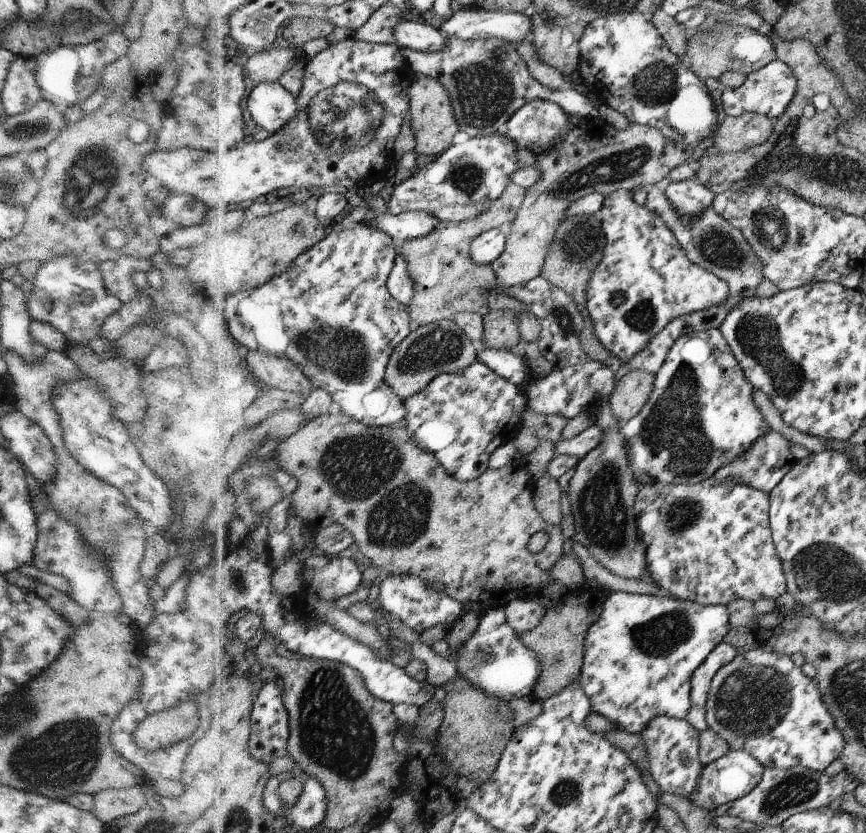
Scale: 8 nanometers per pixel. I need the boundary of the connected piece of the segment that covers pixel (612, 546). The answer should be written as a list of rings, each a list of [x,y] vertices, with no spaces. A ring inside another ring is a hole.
[[[609,396],[596,401],[595,425],[605,432],[603,442],[579,460],[570,480],[570,505],[576,534],[574,540],[585,546],[590,555],[613,575],[626,579],[646,579],[645,552],[648,548],[637,532],[634,511],[641,484],[633,474],[627,439],[620,433],[621,424],[611,414]]]

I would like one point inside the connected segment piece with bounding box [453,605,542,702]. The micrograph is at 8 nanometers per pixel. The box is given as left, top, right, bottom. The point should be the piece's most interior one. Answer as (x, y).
(495, 660)

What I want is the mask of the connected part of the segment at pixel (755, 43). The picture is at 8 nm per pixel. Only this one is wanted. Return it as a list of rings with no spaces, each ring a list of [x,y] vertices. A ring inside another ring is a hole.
[[[710,20],[708,23],[710,24],[710,31],[702,33],[700,30],[696,30],[687,42],[687,65],[699,77],[718,78],[726,70],[749,75],[776,60],[777,51],[772,39],[768,35],[759,33],[757,29],[750,29],[744,25],[726,26]]]

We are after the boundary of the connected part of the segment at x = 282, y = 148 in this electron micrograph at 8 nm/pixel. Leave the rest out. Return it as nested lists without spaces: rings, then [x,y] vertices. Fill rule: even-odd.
[[[352,38],[341,42],[340,44],[331,44],[331,47],[324,52],[321,52],[316,58],[308,60],[307,71],[305,74],[305,85],[298,99],[298,114],[285,129],[282,129],[276,134],[271,134],[266,140],[256,141],[251,137],[239,147],[230,149],[227,152],[211,152],[202,149],[193,149],[192,147],[182,147],[171,151],[155,150],[143,160],[146,176],[154,176],[162,183],[162,188],[168,189],[171,194],[189,194],[198,200],[205,202],[214,214],[215,217],[223,217],[227,211],[237,206],[242,202],[254,202],[262,196],[268,194],[284,194],[284,188],[294,188],[294,192],[290,190],[288,194],[308,194],[313,195],[315,189],[319,186],[322,188],[332,188],[332,186],[342,186],[350,191],[358,191],[360,188],[372,188],[378,181],[387,180],[390,166],[397,166],[395,150],[397,148],[397,140],[405,130],[405,123],[412,118],[412,98],[411,88],[414,84],[416,72],[412,70],[411,64],[405,57],[405,52],[401,46],[388,43],[372,43],[363,41],[362,39]]]

